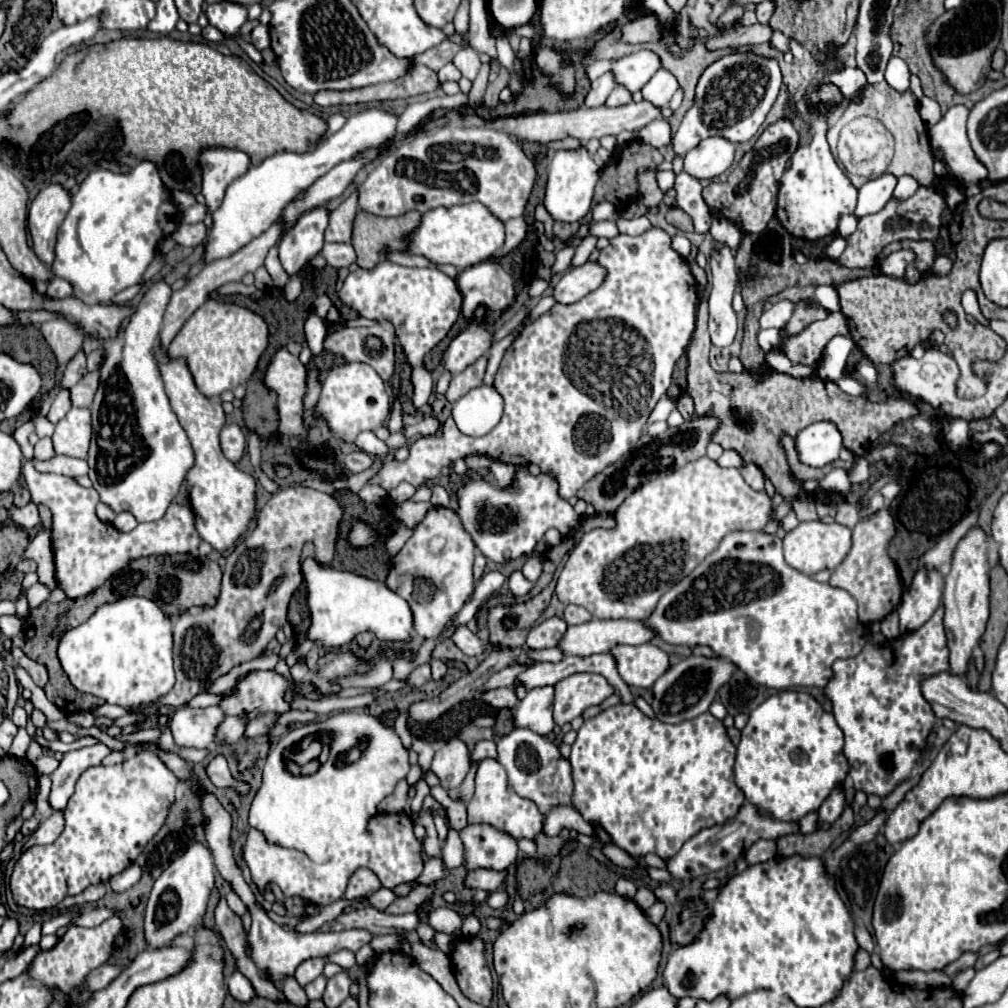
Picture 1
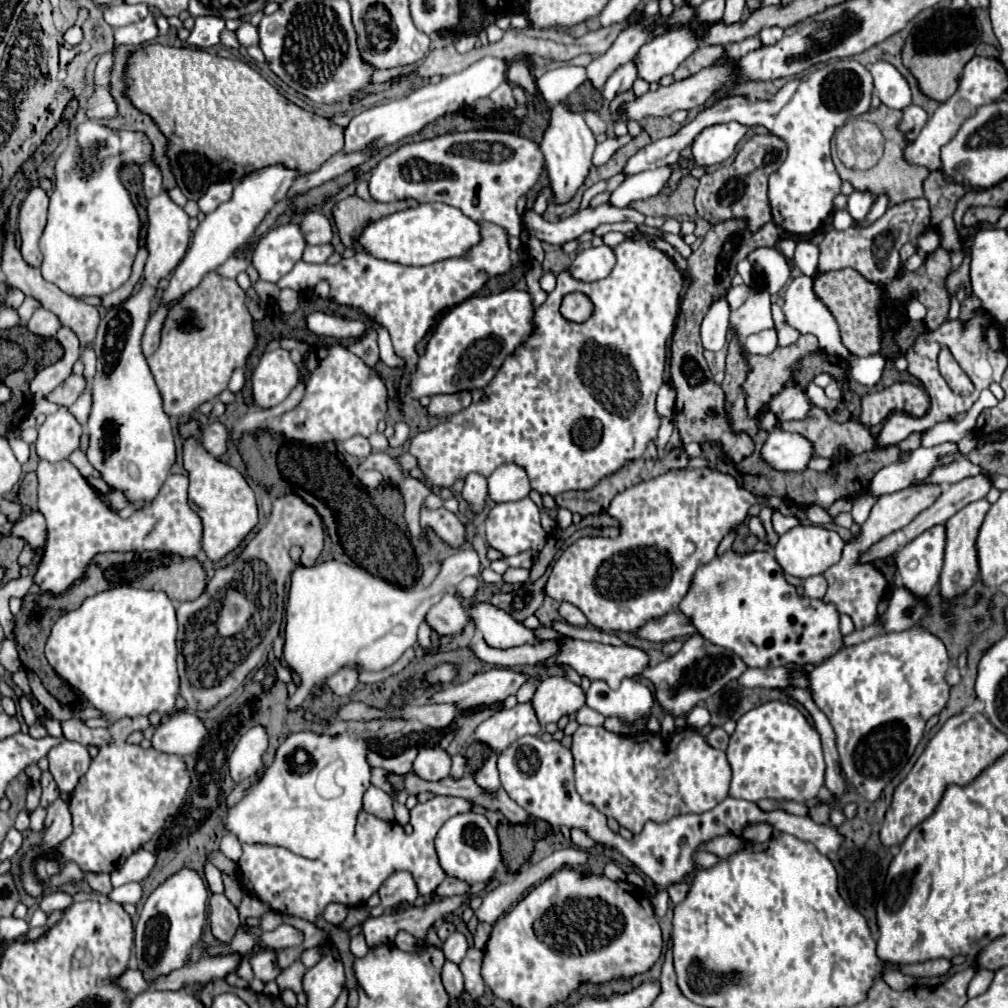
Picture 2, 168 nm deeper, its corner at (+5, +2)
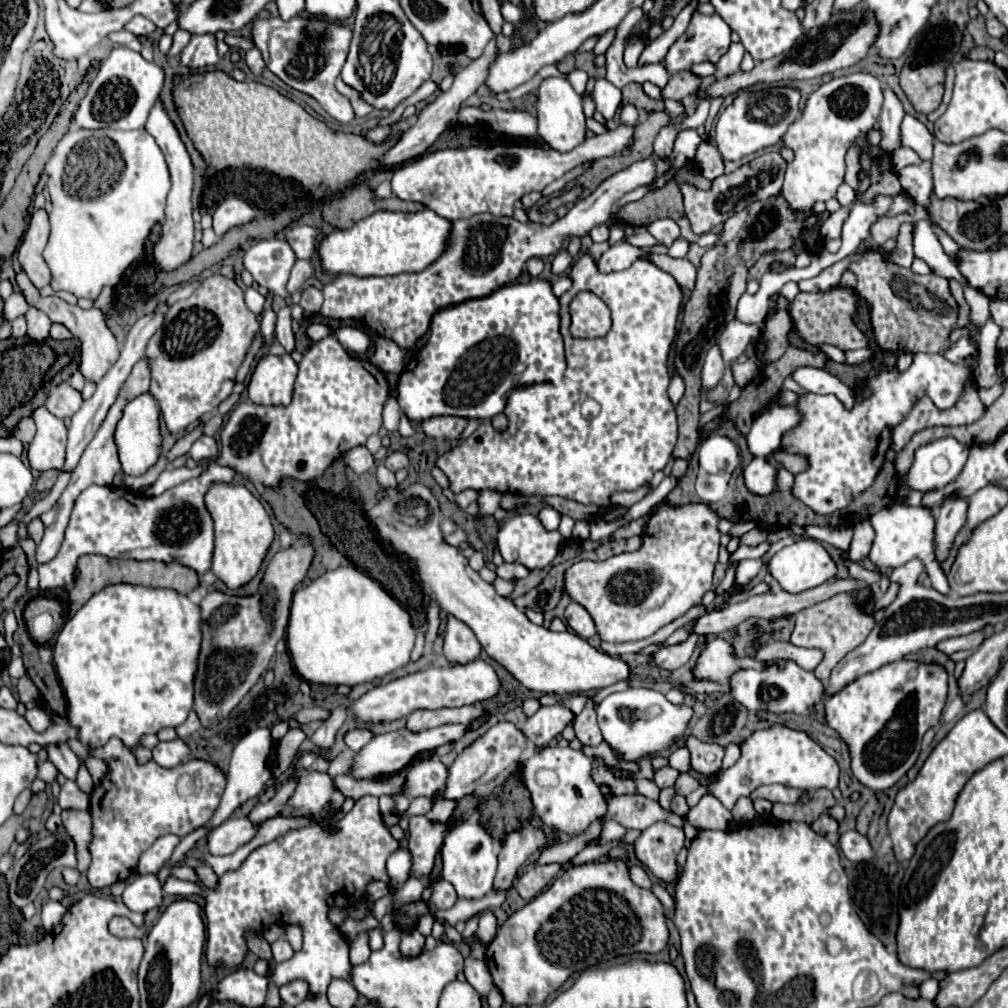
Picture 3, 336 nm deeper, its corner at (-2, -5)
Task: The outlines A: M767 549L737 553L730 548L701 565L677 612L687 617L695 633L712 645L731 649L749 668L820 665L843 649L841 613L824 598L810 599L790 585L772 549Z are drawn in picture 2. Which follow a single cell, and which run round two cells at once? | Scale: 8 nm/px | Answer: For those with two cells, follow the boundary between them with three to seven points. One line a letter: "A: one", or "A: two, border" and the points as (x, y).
A: one

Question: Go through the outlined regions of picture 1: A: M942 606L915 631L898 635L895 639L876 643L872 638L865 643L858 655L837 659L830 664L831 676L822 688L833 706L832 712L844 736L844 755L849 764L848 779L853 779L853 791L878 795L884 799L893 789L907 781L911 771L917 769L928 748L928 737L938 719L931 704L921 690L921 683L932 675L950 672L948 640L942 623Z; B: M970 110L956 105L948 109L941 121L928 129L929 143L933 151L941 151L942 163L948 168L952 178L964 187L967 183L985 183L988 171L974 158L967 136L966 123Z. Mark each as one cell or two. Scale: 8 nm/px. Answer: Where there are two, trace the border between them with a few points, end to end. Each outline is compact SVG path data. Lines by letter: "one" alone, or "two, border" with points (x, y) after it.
A: one
B: one

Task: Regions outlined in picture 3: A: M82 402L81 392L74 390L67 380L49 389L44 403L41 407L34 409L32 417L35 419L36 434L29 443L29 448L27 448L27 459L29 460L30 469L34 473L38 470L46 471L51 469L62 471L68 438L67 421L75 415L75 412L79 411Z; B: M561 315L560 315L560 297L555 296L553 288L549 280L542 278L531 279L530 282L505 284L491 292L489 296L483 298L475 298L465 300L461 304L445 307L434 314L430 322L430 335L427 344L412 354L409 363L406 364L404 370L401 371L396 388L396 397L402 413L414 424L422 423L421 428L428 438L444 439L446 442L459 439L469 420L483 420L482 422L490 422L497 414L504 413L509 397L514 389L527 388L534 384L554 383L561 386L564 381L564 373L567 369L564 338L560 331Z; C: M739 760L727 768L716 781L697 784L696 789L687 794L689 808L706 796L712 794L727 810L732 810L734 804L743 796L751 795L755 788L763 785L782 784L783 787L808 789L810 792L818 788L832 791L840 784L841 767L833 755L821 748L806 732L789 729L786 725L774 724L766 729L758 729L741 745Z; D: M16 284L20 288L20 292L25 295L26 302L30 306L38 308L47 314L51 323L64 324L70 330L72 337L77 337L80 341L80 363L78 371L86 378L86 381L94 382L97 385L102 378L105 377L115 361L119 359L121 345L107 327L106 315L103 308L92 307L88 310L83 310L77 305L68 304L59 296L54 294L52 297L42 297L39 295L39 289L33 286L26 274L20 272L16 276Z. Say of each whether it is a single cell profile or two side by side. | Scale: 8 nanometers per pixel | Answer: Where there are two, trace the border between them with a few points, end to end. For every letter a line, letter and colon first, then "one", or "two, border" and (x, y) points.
A: two, border (42, 404), (56, 417), (66, 422)
B: two, border (468, 420), (457, 415), (437, 415), (424, 419), (421, 422)
C: one
D: one

